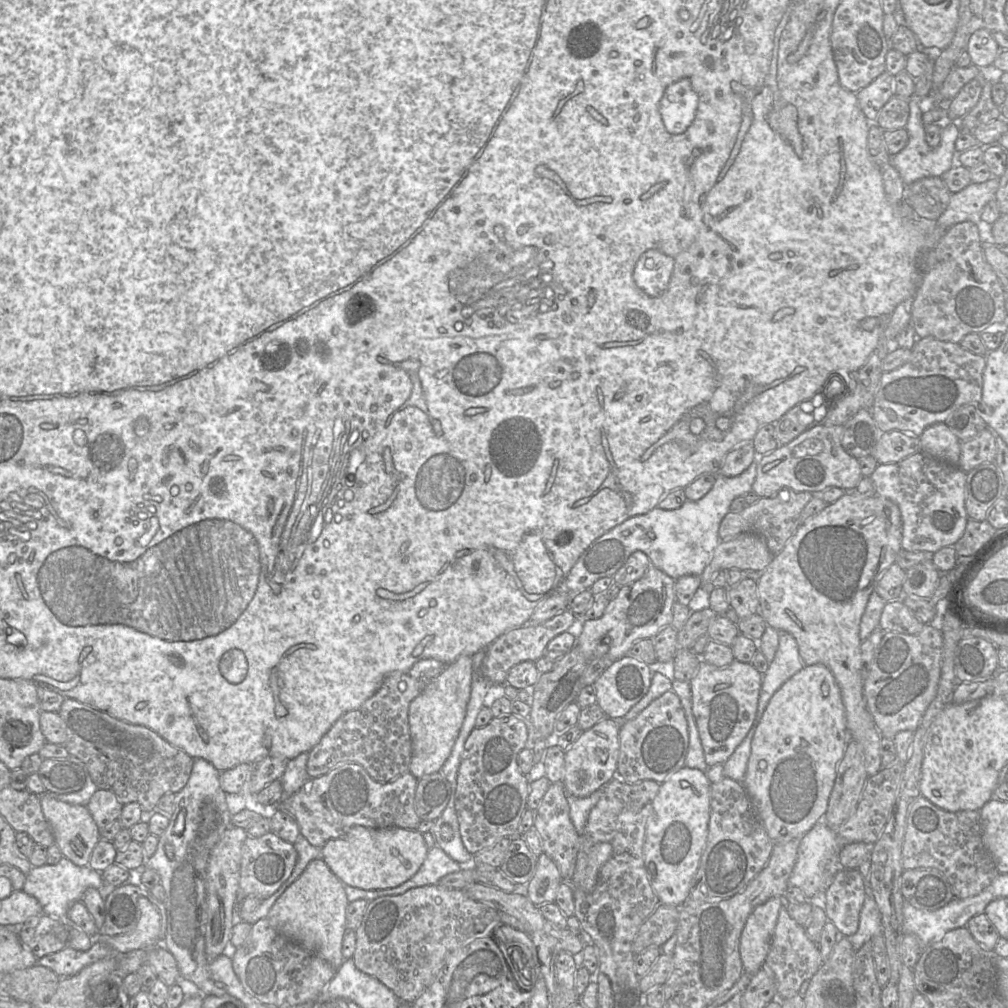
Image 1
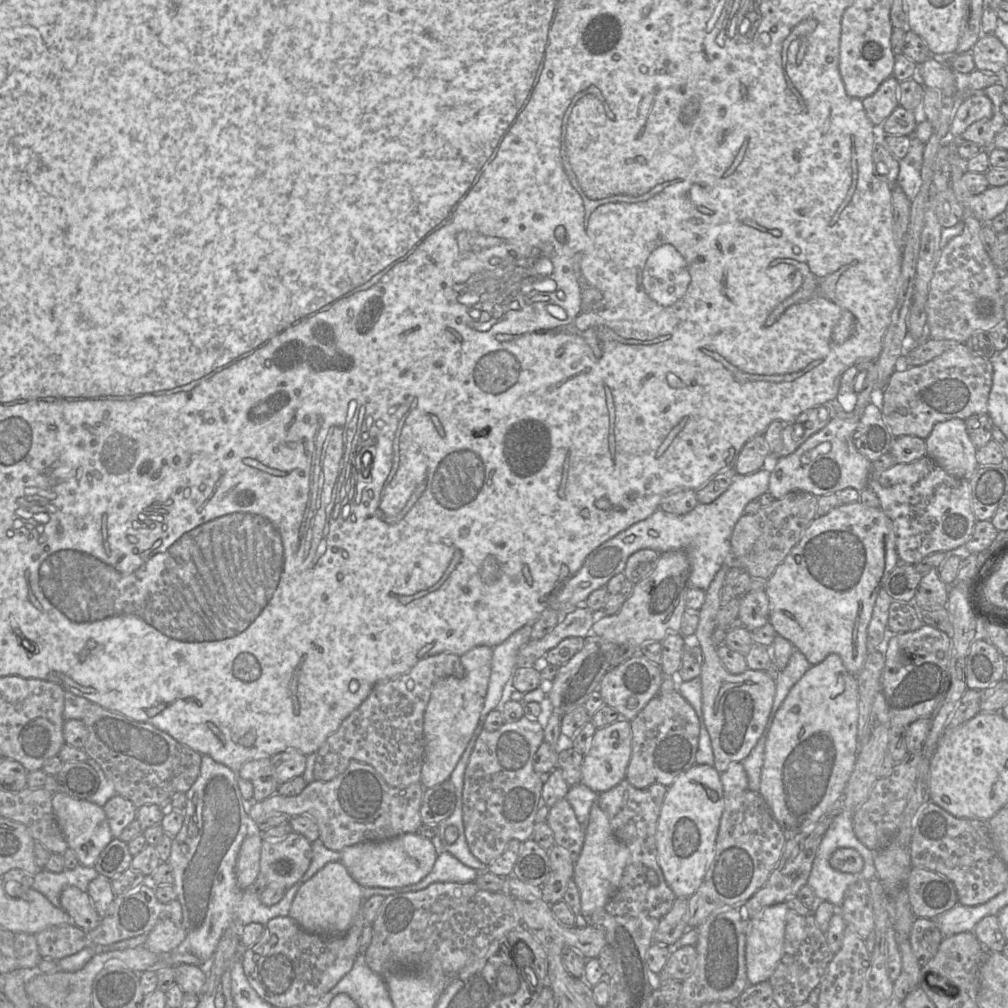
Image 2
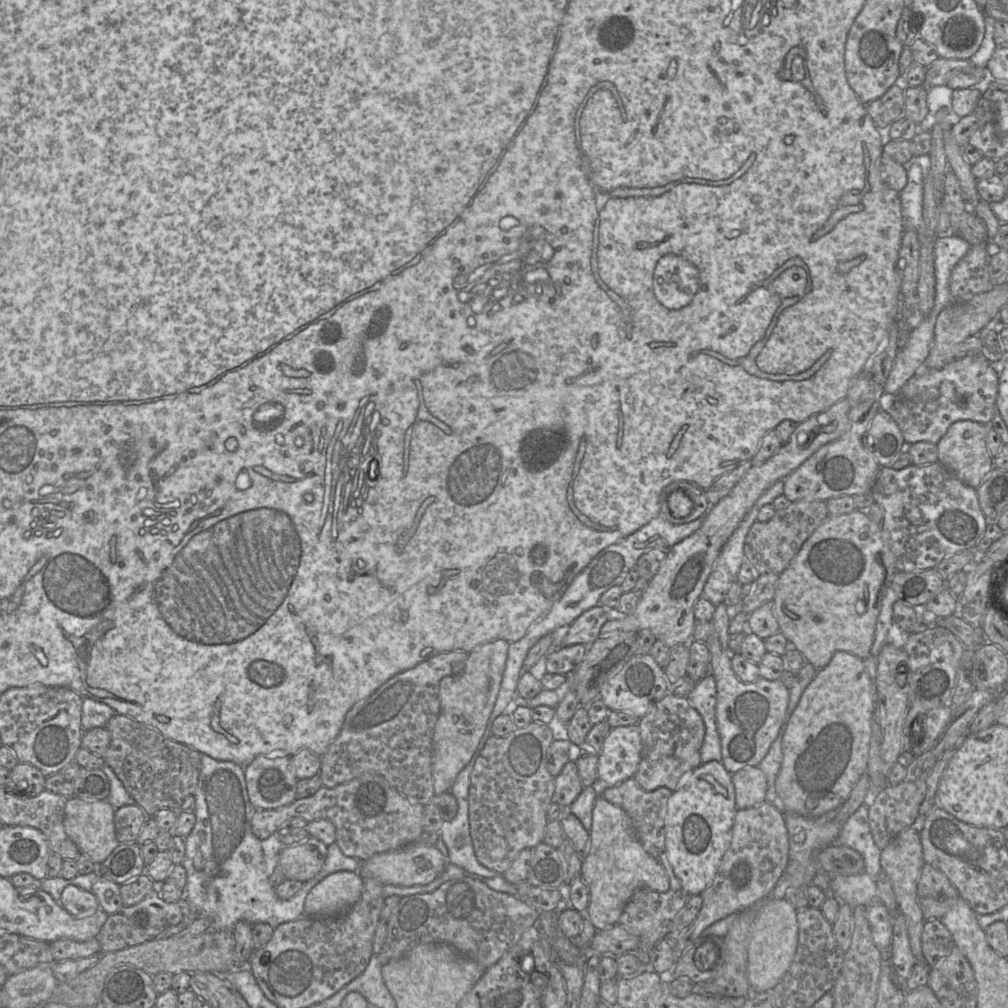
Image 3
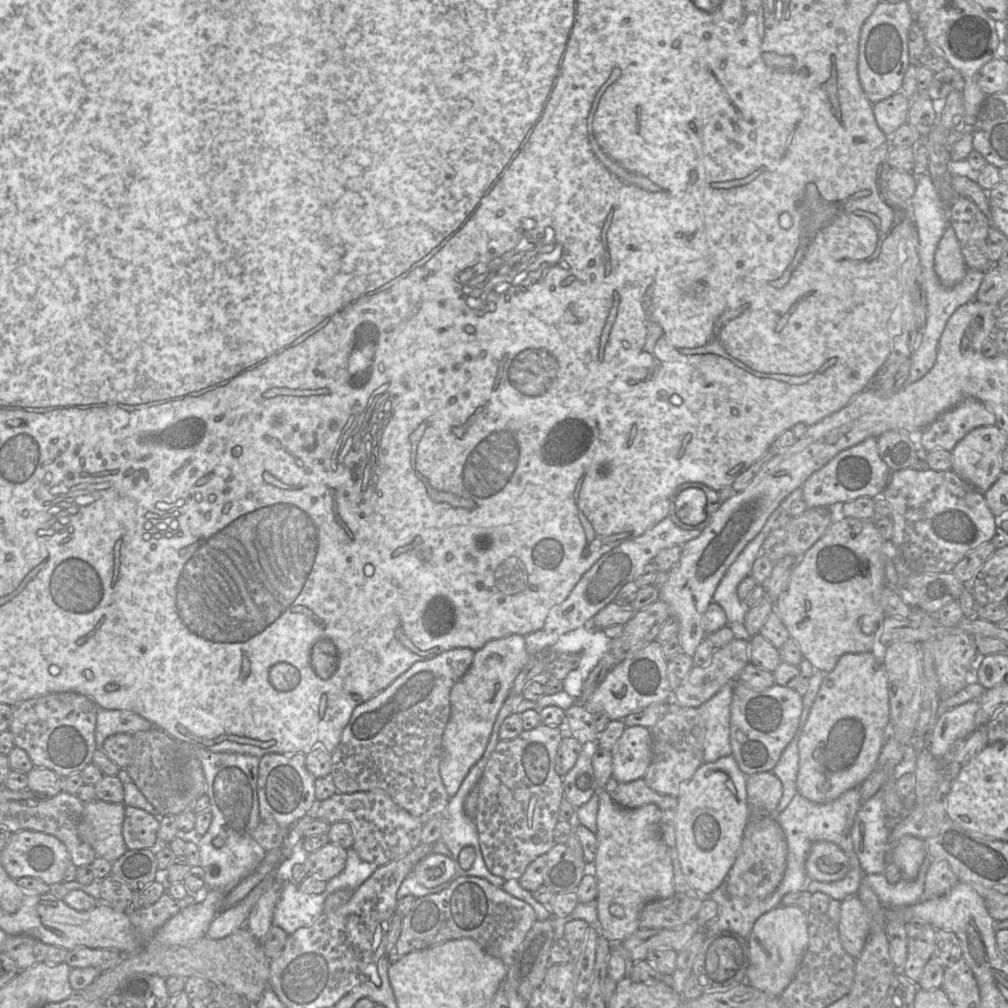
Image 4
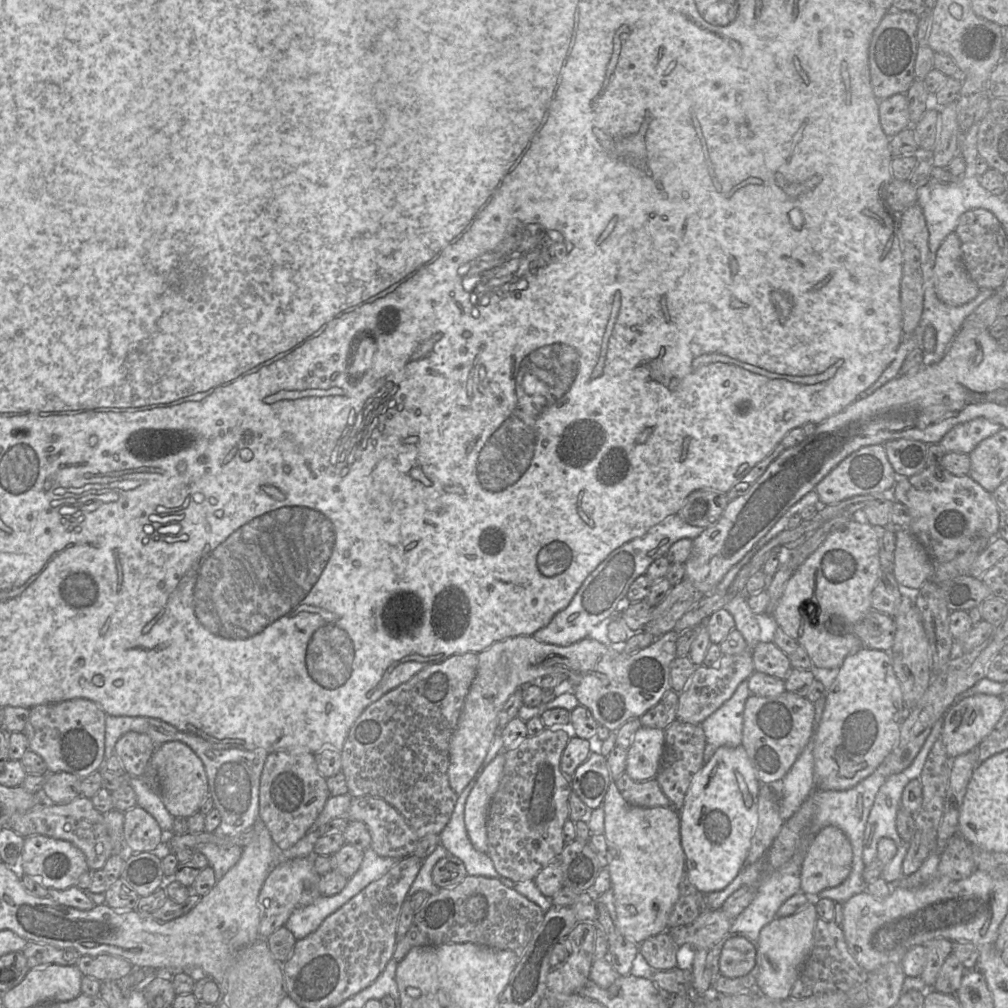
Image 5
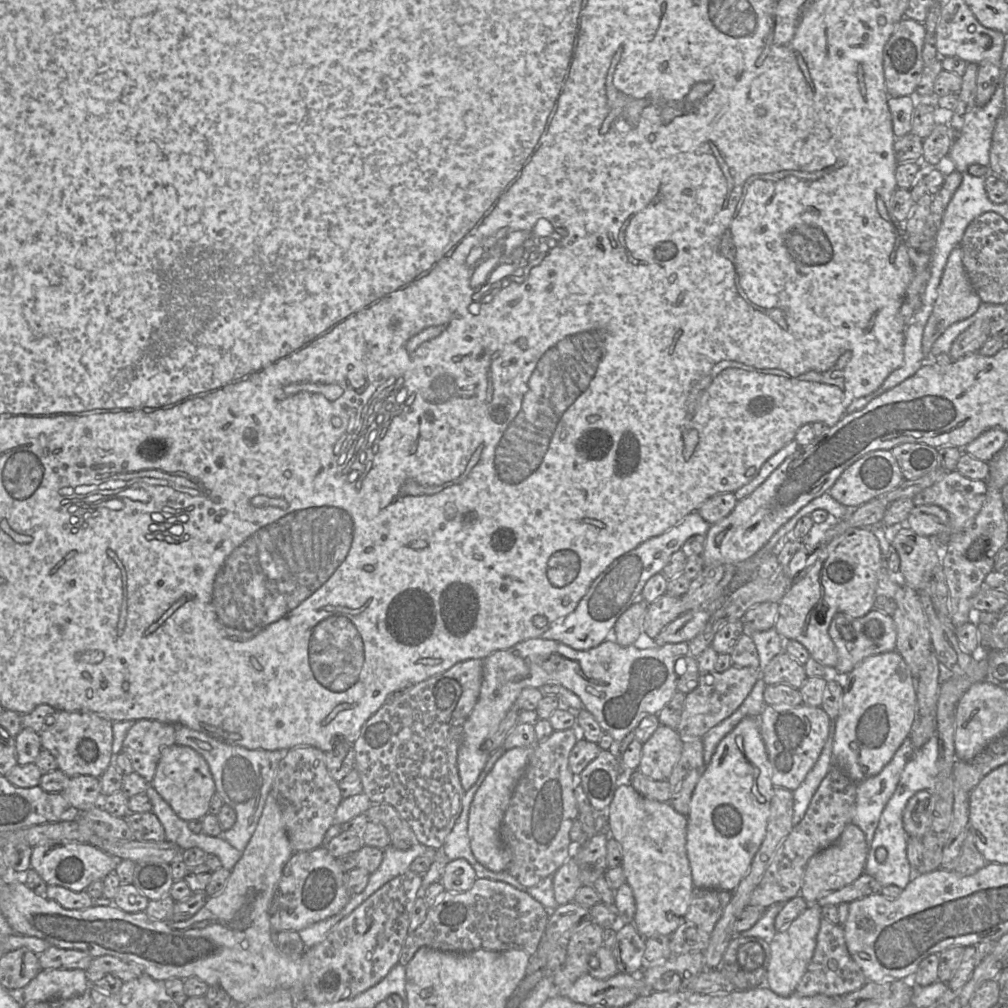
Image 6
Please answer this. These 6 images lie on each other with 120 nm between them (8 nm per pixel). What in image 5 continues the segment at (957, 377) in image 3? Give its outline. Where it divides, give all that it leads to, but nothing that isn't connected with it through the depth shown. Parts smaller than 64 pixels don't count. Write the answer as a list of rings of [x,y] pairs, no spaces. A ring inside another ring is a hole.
[[[976,418],[954,426],[939,442],[947,453],[970,454],[984,439],[1003,427],[986,418]]]

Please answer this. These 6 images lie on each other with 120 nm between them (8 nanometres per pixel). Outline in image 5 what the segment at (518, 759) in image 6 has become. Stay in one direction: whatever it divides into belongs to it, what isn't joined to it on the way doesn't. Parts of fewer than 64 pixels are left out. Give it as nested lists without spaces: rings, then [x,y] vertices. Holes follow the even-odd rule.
[[[504,751],[484,769],[470,791],[464,808],[466,831],[473,847],[483,853],[488,851],[487,816],[491,800],[502,778],[505,756]]]

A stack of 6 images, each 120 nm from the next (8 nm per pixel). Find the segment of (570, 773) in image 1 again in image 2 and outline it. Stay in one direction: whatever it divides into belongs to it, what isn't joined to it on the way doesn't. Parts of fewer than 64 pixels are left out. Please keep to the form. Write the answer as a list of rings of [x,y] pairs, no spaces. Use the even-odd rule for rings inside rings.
[[[620,720],[606,727],[597,728],[590,749],[584,755],[581,783],[597,793],[613,788],[626,777],[631,752],[632,732],[630,721]]]

